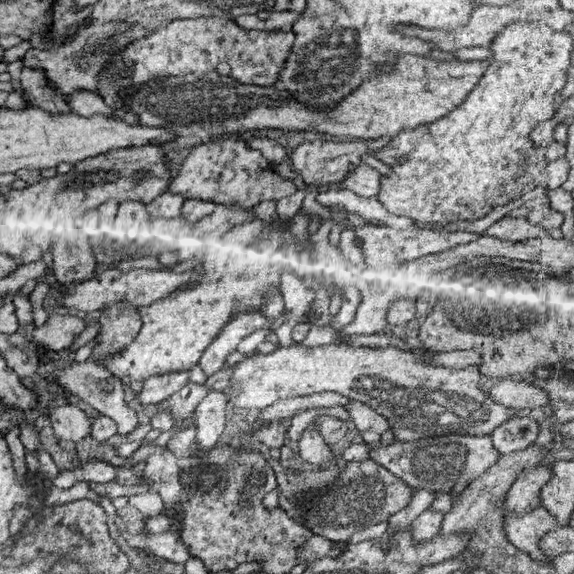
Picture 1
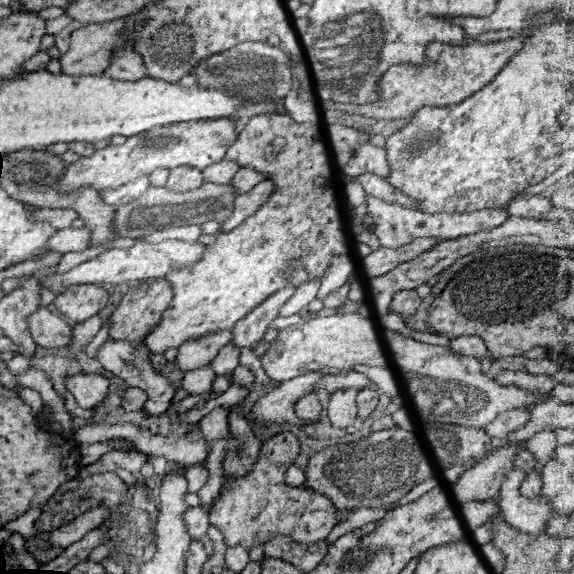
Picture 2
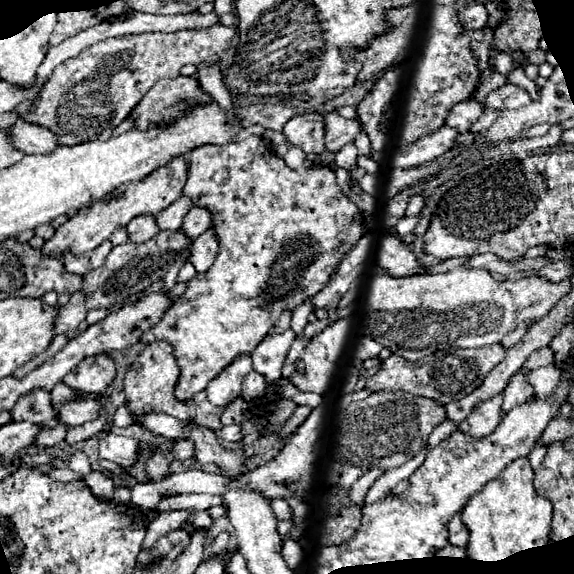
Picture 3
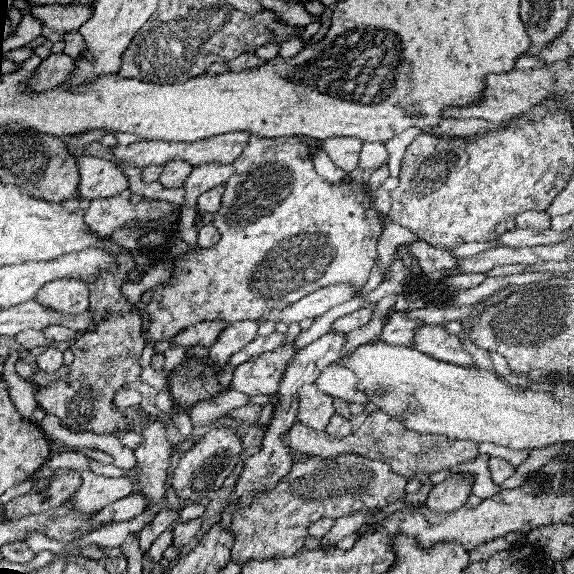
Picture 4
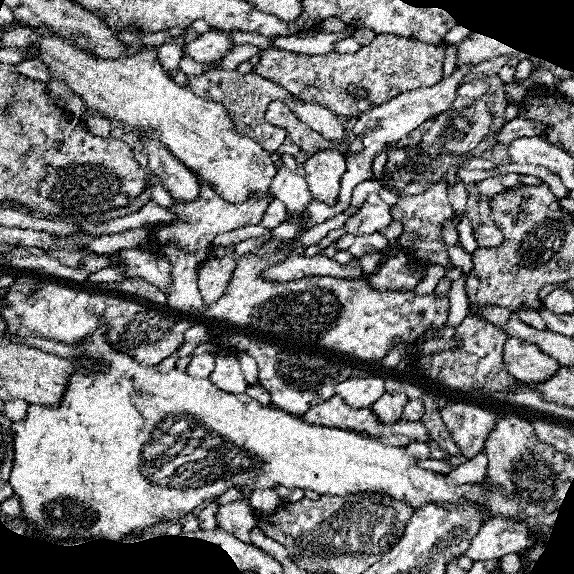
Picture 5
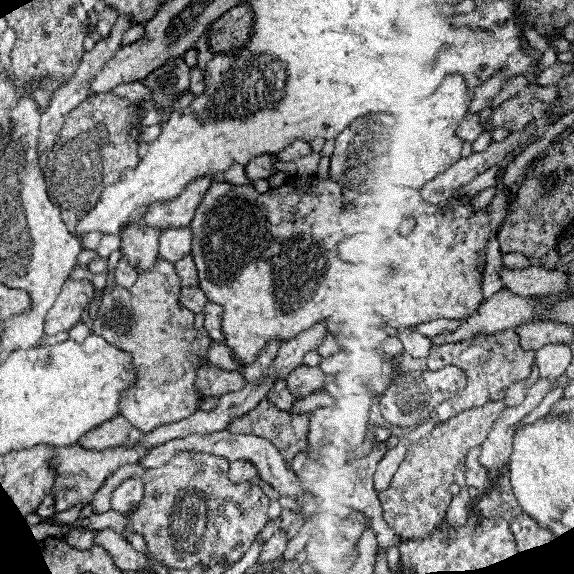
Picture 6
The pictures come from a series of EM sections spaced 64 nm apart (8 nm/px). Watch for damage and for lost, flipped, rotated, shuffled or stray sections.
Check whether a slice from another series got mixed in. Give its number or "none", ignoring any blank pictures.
none

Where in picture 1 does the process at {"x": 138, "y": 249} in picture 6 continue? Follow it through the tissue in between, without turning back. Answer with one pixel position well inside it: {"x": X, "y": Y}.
{"x": 132, "y": 217}

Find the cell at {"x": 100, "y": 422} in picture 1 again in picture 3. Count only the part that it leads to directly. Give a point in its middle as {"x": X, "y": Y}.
{"x": 183, "y": 450}

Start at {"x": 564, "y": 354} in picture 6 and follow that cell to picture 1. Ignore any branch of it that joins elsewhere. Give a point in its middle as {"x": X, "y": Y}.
{"x": 429, "y": 524}

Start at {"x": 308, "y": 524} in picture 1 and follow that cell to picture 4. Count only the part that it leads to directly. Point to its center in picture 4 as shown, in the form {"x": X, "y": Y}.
{"x": 276, "y": 524}

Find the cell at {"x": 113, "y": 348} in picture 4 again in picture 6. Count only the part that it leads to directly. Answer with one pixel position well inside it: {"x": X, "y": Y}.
{"x": 192, "y": 514}

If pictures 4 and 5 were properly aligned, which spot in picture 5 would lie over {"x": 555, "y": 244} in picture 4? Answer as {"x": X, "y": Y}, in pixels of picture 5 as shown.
{"x": 41, "y": 259}

